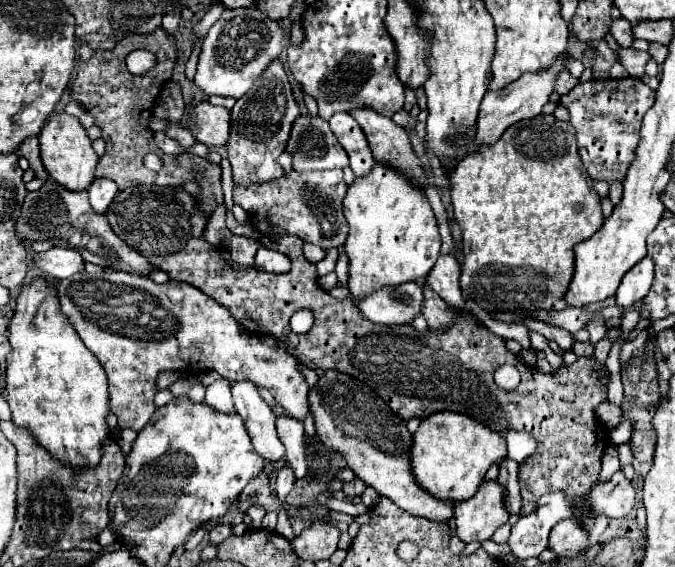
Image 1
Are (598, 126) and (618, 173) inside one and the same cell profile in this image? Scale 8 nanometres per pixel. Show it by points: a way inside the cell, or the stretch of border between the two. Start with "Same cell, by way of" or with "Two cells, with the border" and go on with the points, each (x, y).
Same cell, by way of (610, 144), (611, 167)

